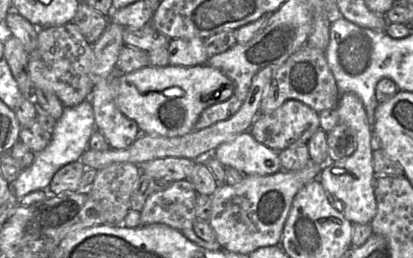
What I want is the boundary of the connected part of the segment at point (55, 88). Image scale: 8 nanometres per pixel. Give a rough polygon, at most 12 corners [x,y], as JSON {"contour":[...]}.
{"contour":[[73,23],[39,28],[33,92],[90,98],[93,50]]}

